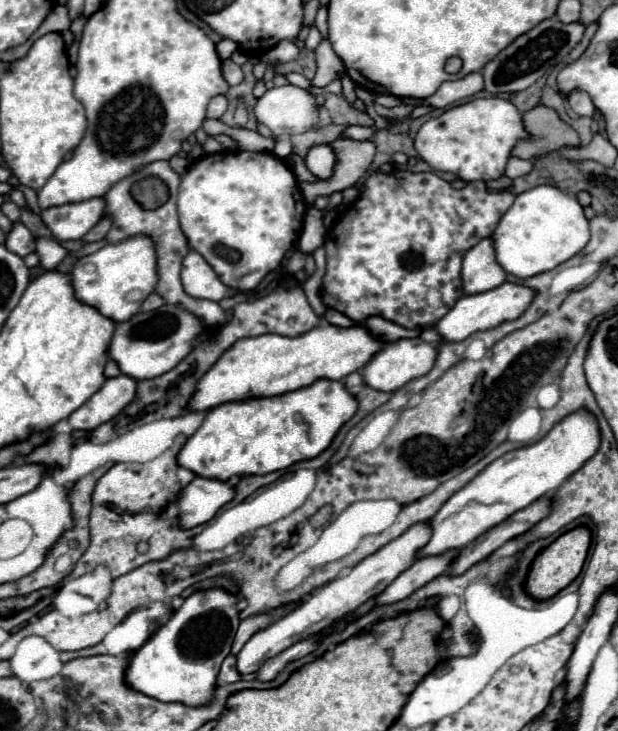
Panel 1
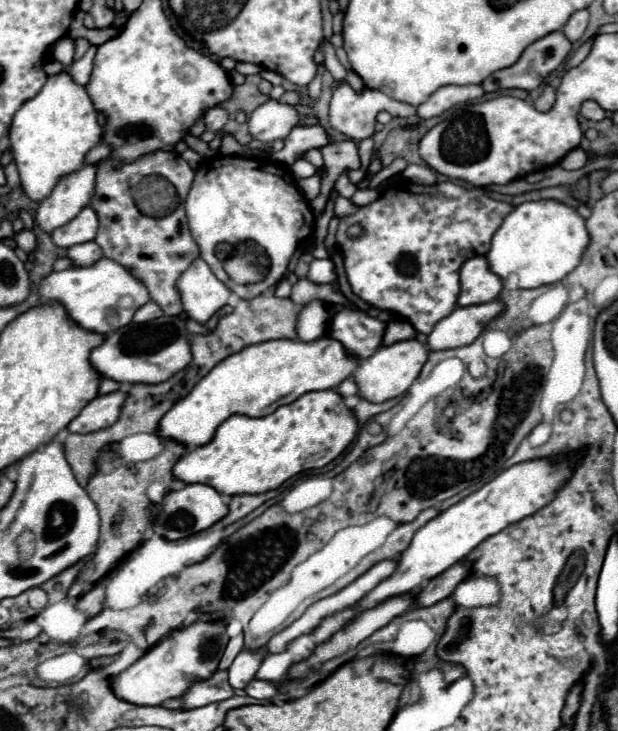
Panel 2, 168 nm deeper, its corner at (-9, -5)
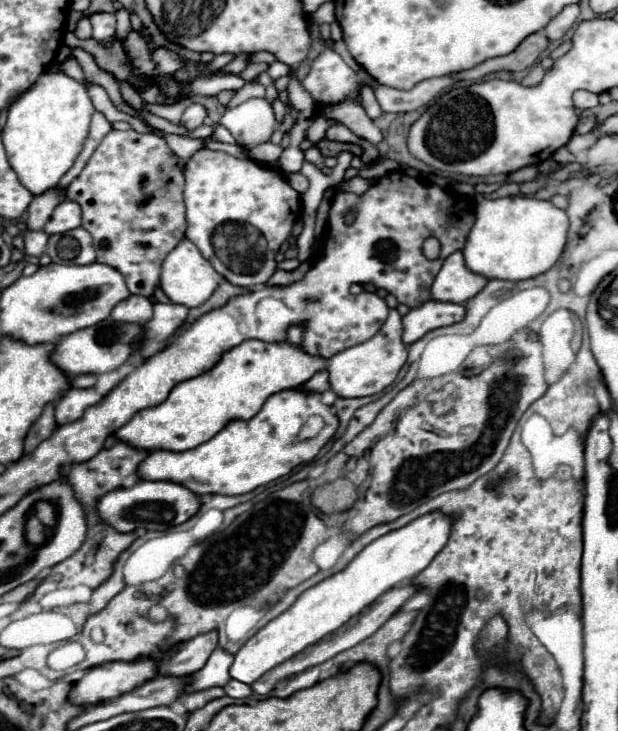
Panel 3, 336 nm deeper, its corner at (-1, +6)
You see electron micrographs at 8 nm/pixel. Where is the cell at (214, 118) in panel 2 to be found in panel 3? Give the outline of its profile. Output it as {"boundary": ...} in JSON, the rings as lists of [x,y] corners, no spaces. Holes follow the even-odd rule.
{"boundary":[[[190,104],[186,110],[184,110],[184,114],[182,114],[182,118],[180,118],[180,124],[186,128],[186,130],[196,130],[198,126],[202,126],[202,120],[204,120],[204,116],[206,116],[208,112],[206,112],[206,108],[202,106],[202,104]]]}

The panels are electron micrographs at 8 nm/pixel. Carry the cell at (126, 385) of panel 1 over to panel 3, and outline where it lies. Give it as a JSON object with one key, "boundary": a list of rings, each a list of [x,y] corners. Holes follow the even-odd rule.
{"boundary":[[[70,388],[58,402],[56,402],[56,424],[62,426],[62,424],[68,424],[72,420],[78,420],[84,410],[92,404],[98,404],[102,400],[102,396],[94,390],[94,388],[88,388],[88,390],[78,390],[78,388]]]}

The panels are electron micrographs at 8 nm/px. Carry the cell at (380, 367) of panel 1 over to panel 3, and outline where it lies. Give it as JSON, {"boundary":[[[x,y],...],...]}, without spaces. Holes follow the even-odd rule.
{"boundary":[[[392,308],[382,330],[372,340],[346,348],[328,360],[326,370],[328,370],[330,390],[340,398],[362,398],[362,396],[378,394],[384,388],[388,388],[398,376],[408,356],[408,346],[402,342],[400,332],[402,332],[402,316],[398,314],[396,308]]]}

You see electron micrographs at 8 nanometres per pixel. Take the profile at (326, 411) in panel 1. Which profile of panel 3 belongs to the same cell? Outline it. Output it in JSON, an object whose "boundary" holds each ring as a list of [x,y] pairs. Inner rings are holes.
{"boundary":[[[282,390],[272,394],[264,408],[250,420],[232,420],[224,430],[220,430],[208,442],[186,450],[150,452],[138,466],[138,474],[144,480],[166,480],[186,486],[190,492],[204,494],[246,494],[254,488],[268,484],[280,476],[286,476],[300,464],[308,464],[320,452],[320,448],[334,436],[338,428],[338,418],[334,410],[320,402],[320,394],[308,394],[298,390]],[[318,414],[324,418],[324,428],[316,438],[294,444],[294,438],[308,416]]]}

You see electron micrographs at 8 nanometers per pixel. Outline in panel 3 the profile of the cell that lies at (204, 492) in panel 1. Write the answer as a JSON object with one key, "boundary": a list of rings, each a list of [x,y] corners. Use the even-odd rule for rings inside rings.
{"boundary":[[[142,480],[130,488],[118,488],[118,490],[112,490],[104,496],[98,498],[96,502],[96,514],[100,518],[100,522],[112,526],[116,532],[132,532],[136,528],[146,528],[146,530],[170,530],[170,526],[178,526],[186,520],[190,520],[200,508],[200,502],[198,502],[198,496],[194,492],[190,492],[188,488],[180,486],[180,484],[174,484],[174,482],[150,482],[150,480]]]}

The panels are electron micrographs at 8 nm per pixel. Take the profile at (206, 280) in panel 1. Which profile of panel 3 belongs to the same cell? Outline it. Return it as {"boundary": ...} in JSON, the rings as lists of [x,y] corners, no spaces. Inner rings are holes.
{"boundary":[[[184,238],[166,256],[166,260],[162,264],[162,274],[160,274],[160,286],[162,286],[164,294],[170,298],[170,302],[184,304],[188,308],[204,304],[212,296],[212,292],[218,288],[220,280],[222,280],[222,276],[208,264],[208,260],[204,260],[200,250],[188,238]]]}

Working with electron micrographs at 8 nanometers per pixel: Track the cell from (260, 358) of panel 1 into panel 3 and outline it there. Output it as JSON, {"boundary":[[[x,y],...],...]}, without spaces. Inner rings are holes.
{"boundary":[[[246,340],[240,348],[232,348],[212,372],[204,372],[204,376],[196,376],[196,380],[178,384],[164,404],[138,412],[124,428],[120,428],[120,432],[116,432],[116,438],[146,452],[184,452],[196,448],[218,434],[228,422],[250,420],[256,416],[270,394],[300,386],[318,370],[324,370],[324,358],[308,356],[298,346],[288,342],[264,344],[260,340]]]}

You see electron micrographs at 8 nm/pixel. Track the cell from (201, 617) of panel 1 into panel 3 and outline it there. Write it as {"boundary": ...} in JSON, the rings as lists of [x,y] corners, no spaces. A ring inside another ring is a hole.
{"boundary":[[[160,656],[148,660],[136,660],[136,664],[128,662],[108,662],[88,670],[82,680],[78,680],[68,700],[78,706],[94,706],[100,702],[108,702],[132,688],[144,684],[148,676],[152,676],[152,664],[156,664]]]}

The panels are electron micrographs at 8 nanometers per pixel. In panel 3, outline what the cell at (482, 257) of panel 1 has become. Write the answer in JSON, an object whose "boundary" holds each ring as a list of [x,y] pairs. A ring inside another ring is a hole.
{"boundary":[[[454,252],[444,260],[440,272],[436,274],[430,286],[430,296],[438,302],[462,304],[476,296],[476,292],[480,292],[486,282],[488,280],[484,280],[484,276],[476,276],[474,272],[468,272],[468,268],[464,268],[462,252]]]}

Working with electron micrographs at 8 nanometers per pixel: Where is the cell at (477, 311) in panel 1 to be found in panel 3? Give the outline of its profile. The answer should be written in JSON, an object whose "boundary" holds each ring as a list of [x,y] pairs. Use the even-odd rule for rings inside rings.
{"boundary":[[[428,300],[422,306],[408,310],[408,314],[402,318],[402,324],[404,324],[402,342],[412,344],[420,340],[426,332],[460,322],[462,318],[464,318],[464,306]]]}

